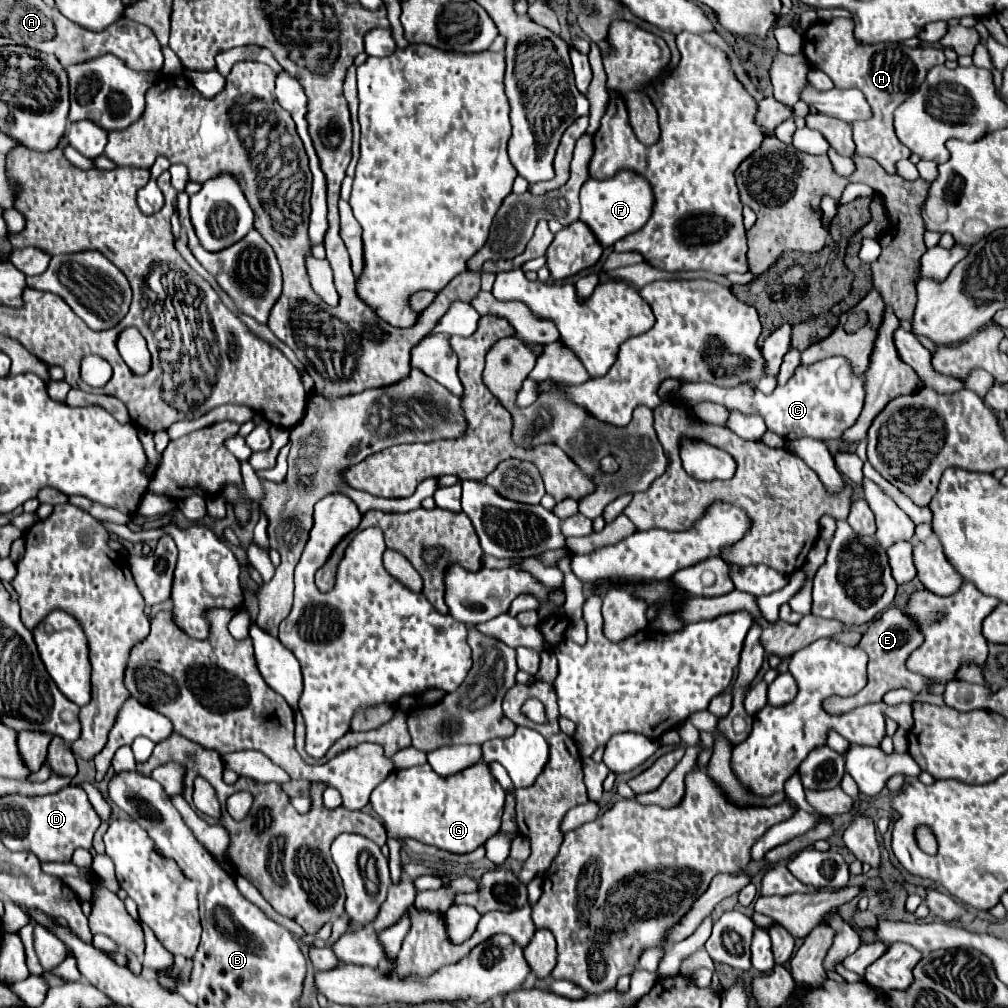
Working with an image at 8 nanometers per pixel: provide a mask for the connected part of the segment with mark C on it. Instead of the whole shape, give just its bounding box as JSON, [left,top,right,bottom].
[676,356,864,440]

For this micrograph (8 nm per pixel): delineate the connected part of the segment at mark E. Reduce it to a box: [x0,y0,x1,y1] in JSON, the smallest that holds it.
[824,608,932,714]

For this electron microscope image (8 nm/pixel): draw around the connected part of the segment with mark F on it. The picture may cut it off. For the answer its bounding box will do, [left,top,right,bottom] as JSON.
[580,170,654,248]

